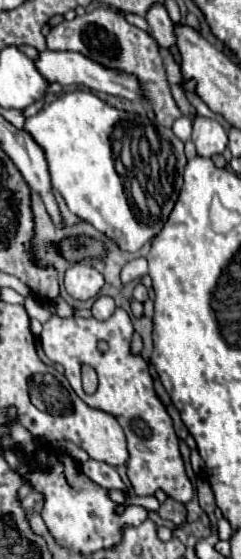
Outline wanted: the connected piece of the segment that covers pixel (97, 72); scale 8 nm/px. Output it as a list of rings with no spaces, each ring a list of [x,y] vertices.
[[[41,51],[37,61],[35,61],[37,71],[49,81],[49,83],[59,83],[59,85],[85,85],[93,91],[105,91],[111,95],[119,95],[125,99],[135,99],[135,101],[145,101],[137,79],[131,75],[123,75],[123,71],[107,71],[105,67],[99,67],[99,63],[91,63],[91,59],[87,59],[85,55],[73,53],[73,51]]]

